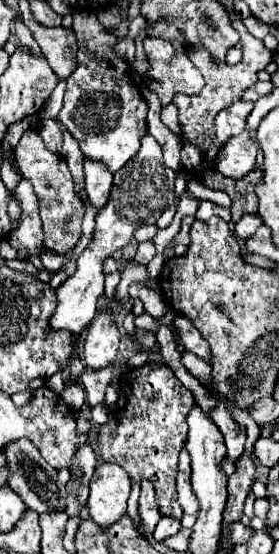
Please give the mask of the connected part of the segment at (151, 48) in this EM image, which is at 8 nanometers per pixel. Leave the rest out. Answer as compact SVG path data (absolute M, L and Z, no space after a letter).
M146 37L144 51L148 55L148 61L172 61L172 57L176 57L176 49L164 39Z

